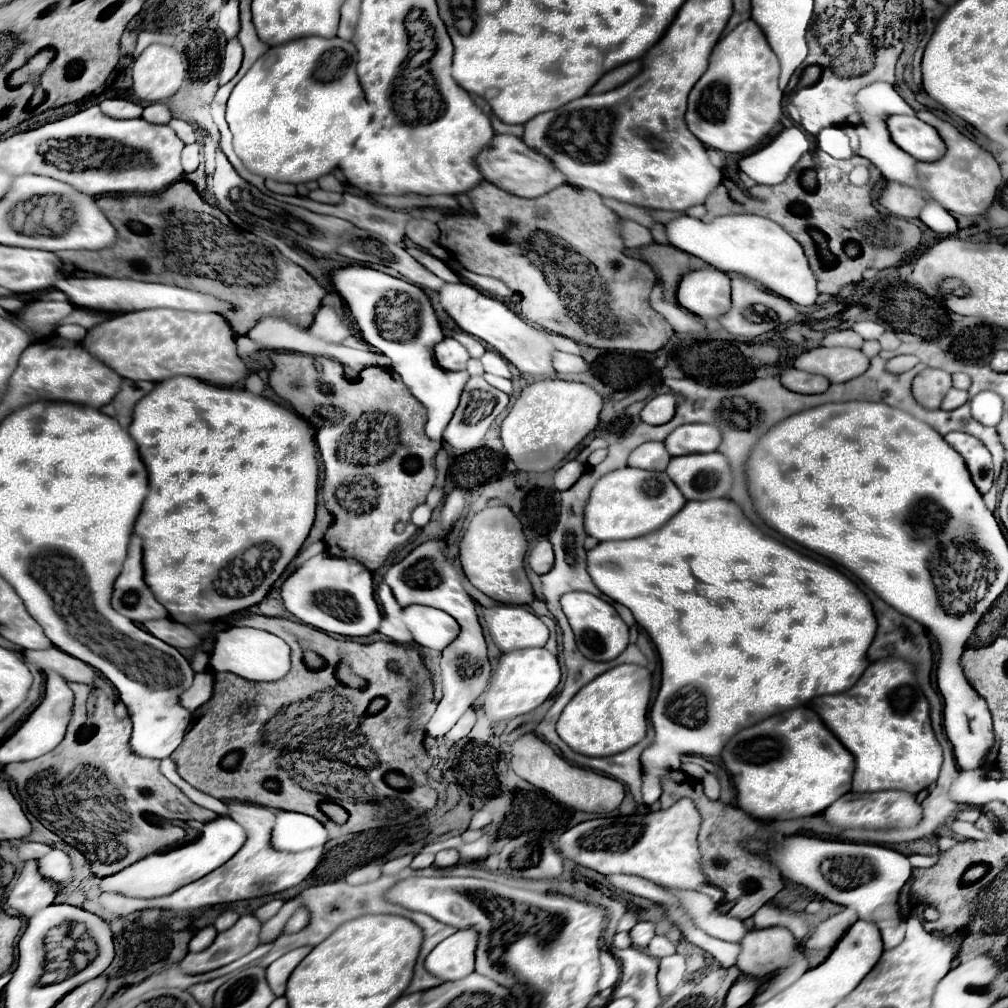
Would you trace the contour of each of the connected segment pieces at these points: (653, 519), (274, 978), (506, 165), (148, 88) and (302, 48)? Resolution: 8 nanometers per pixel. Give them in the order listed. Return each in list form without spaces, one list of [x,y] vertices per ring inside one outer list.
[[[621,468],[605,474],[597,480],[585,506],[585,532],[599,542],[625,540],[647,534],[661,528],[673,514],[685,506],[685,498],[679,488],[669,480],[665,472],[649,472],[641,468]]]
[[[301,946],[295,948],[287,954],[283,954],[281,958],[277,958],[269,968],[267,968],[267,982],[273,990],[275,996],[283,996],[285,994],[285,986],[287,986],[287,978],[291,976],[291,972],[295,970],[295,966],[311,952],[311,946]]]
[[[495,136],[489,144],[487,150],[483,150],[477,158],[481,172],[485,174],[485,180],[515,194],[515,196],[523,196],[523,198],[537,198],[543,196],[547,192],[551,192],[557,186],[563,186],[567,182],[565,174],[551,162],[547,160],[543,154],[539,154],[537,150],[529,148],[523,140],[515,138],[515,136]]]
[[[151,44],[133,64],[133,92],[143,102],[173,96],[185,78],[183,56],[163,44]]]
[[[309,36],[273,46],[251,70],[237,82],[227,102],[227,124],[233,132],[233,150],[245,168],[257,176],[277,182],[303,184],[317,180],[337,168],[343,150],[351,148],[365,126],[371,122],[371,108],[357,80],[357,50],[341,38]]]

